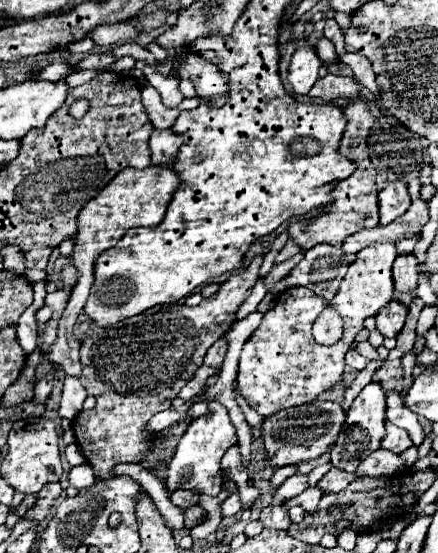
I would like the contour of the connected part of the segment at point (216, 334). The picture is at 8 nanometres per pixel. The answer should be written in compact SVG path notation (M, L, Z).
M256 255L242 273L228 277L218 293L202 299L196 307L166 305L128 327L90 329L80 347L84 367L80 381L88 395L96 397L96 407L82 411L74 419L72 429L76 443L98 479L112 477L116 463L142 461L152 439L152 433L144 431L146 423L154 413L170 407L178 391L202 365L208 347L232 327L236 309L248 299L250 289L260 277L260 265L262 255Z

